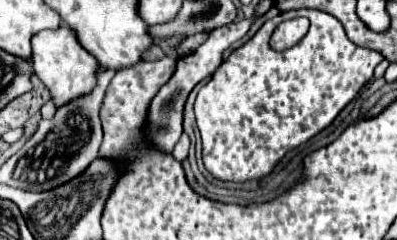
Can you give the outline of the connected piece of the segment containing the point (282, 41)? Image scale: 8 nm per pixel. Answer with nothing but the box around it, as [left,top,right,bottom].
[271,19,309,49]

